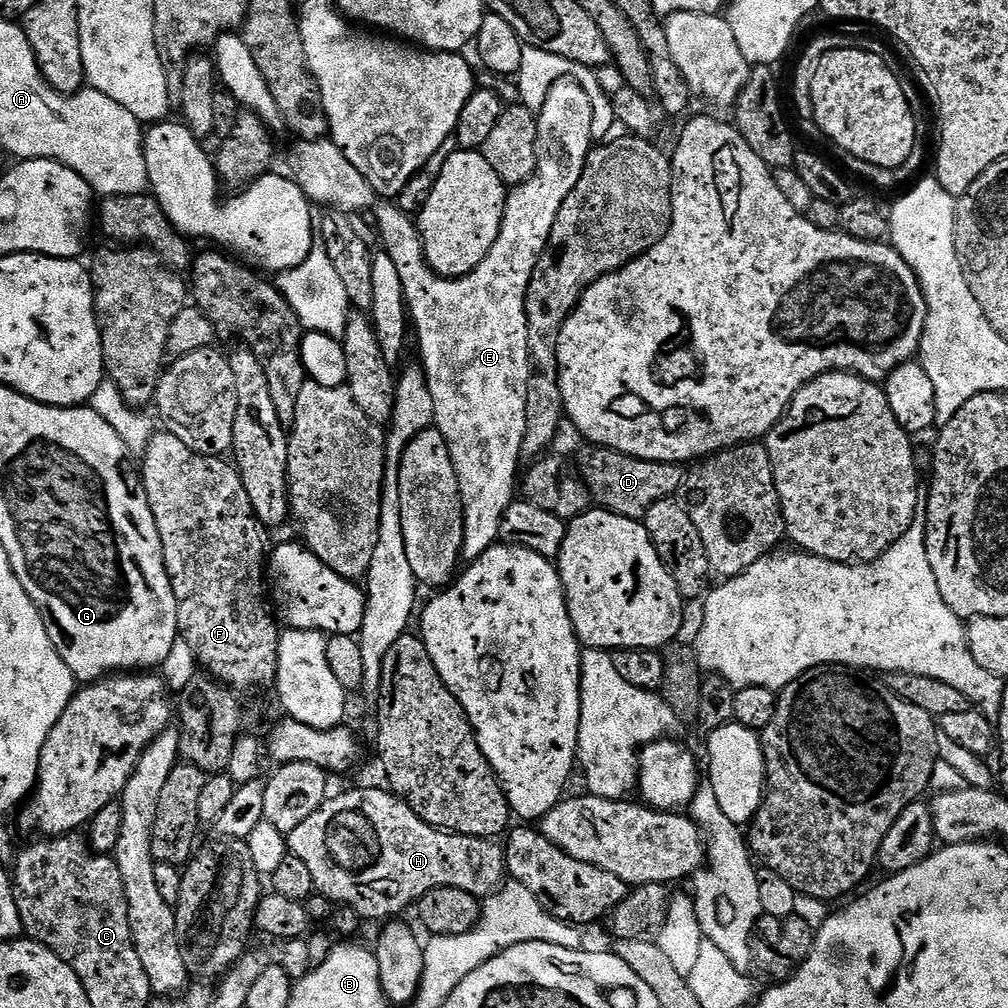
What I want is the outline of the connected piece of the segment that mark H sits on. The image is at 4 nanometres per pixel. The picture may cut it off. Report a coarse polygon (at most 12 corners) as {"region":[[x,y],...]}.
{"region":[[381,788],[333,795],[287,851],[365,921],[435,888],[500,891],[495,839]]}

